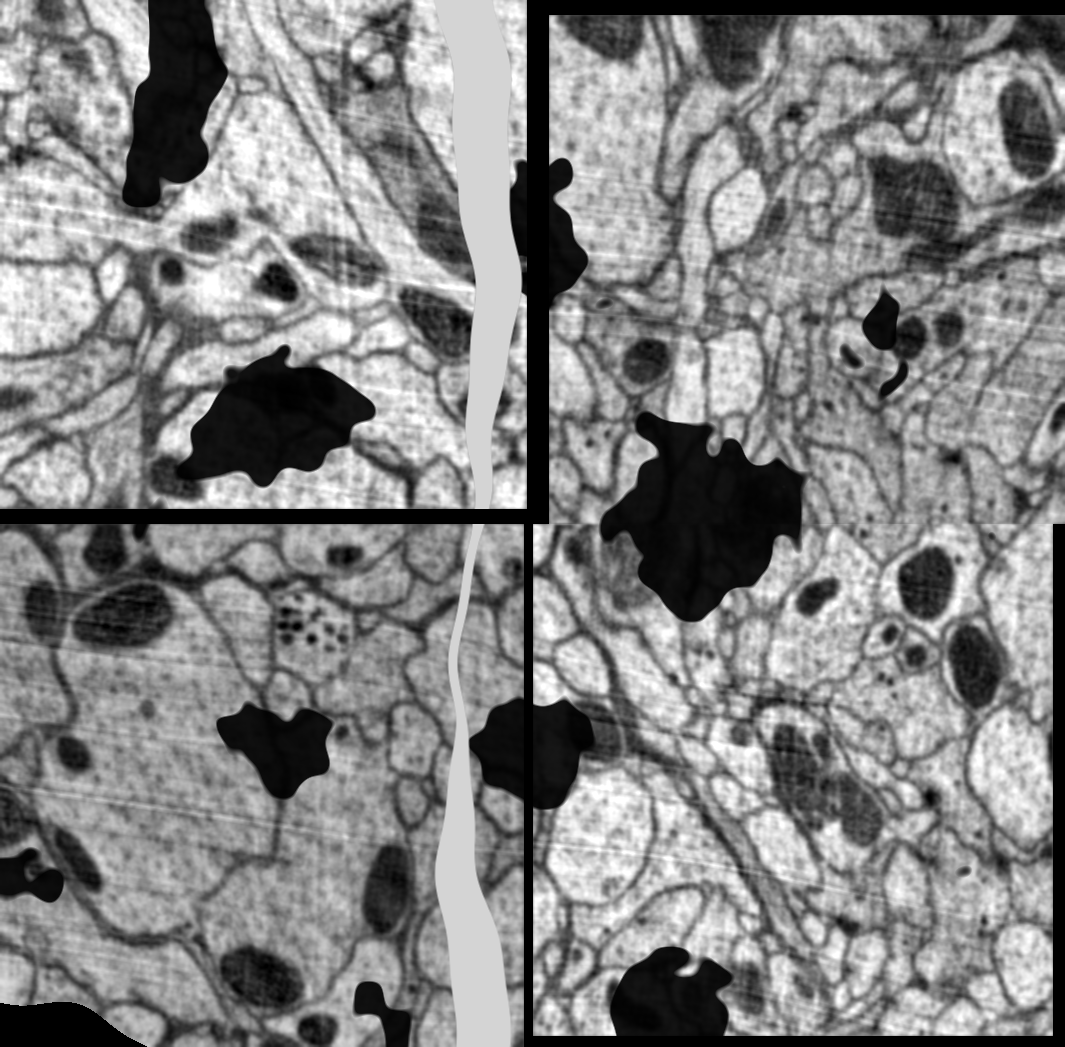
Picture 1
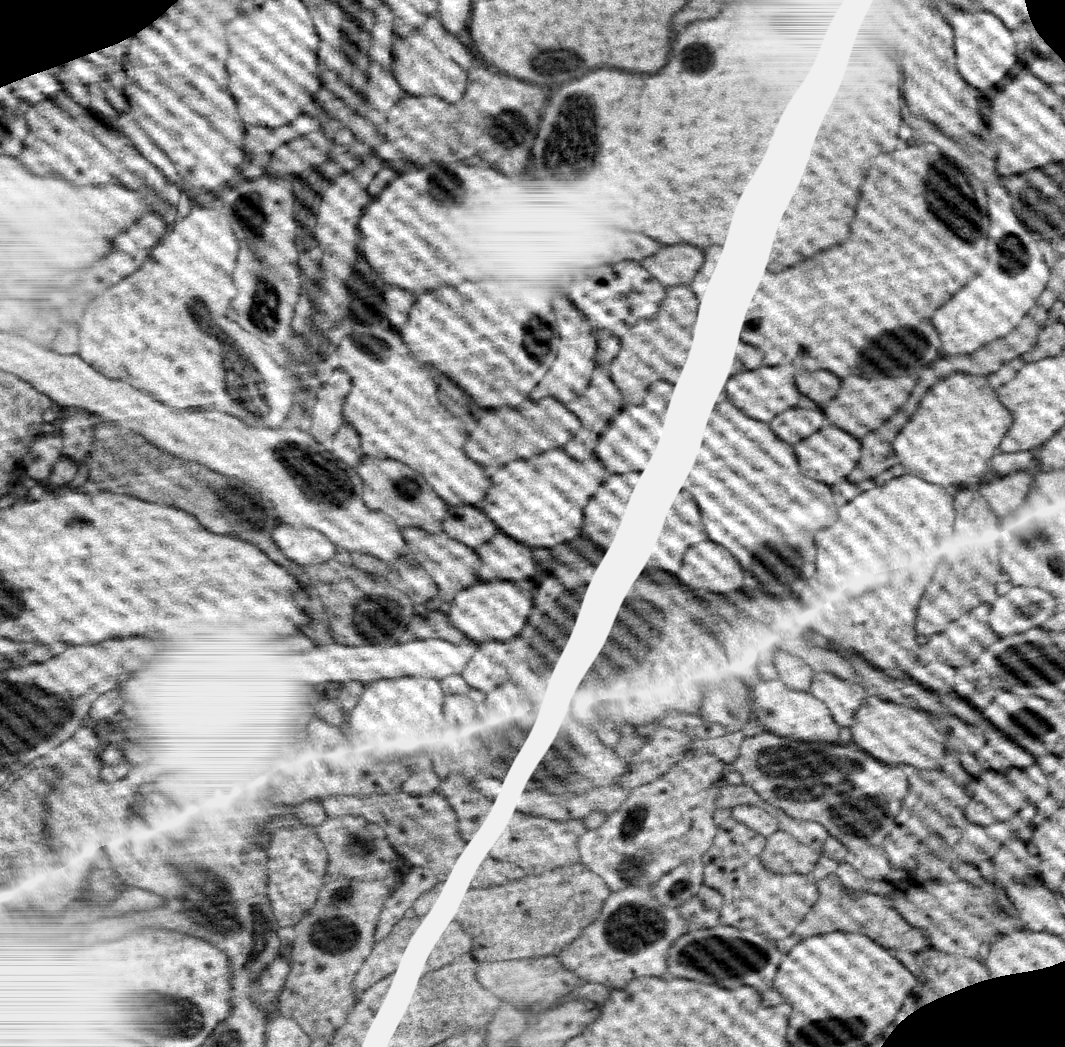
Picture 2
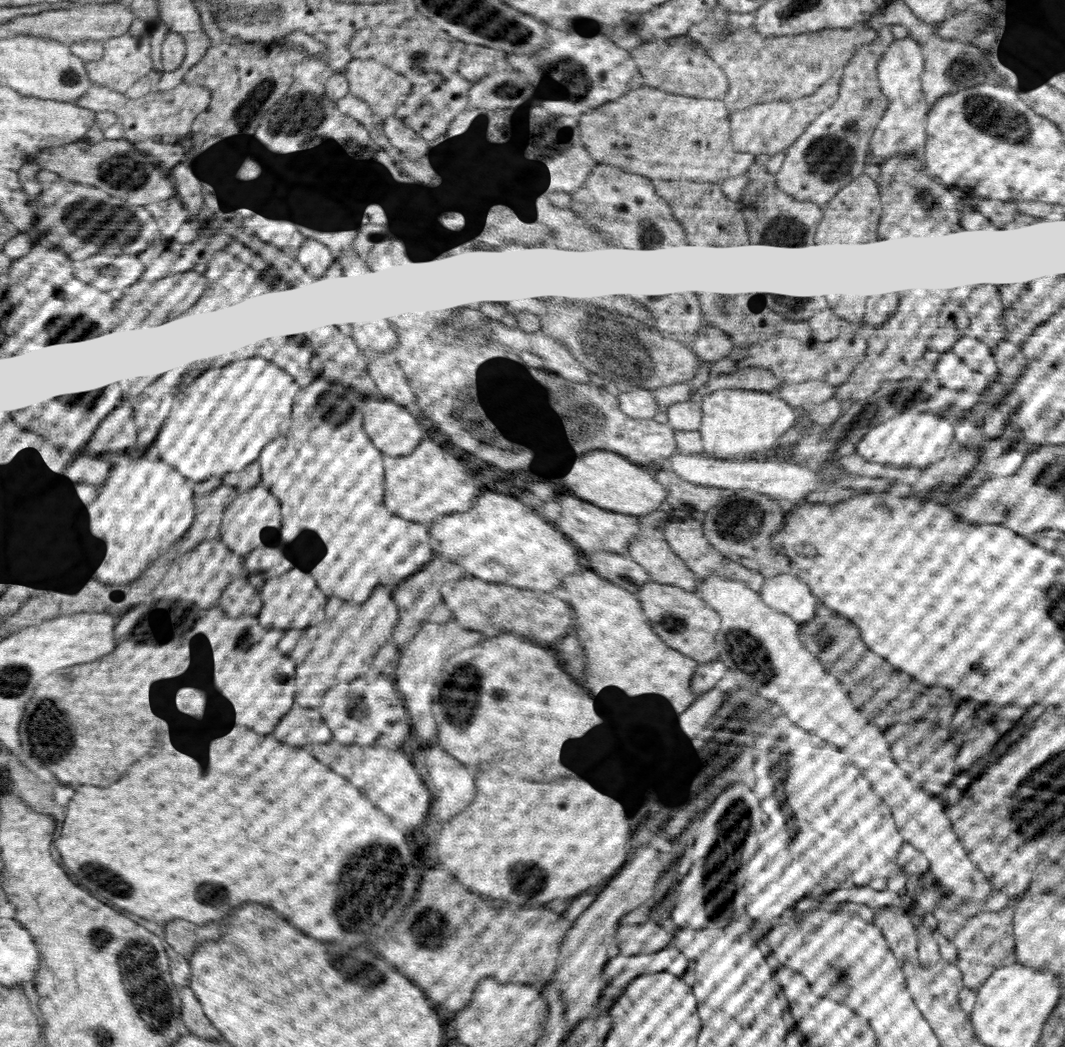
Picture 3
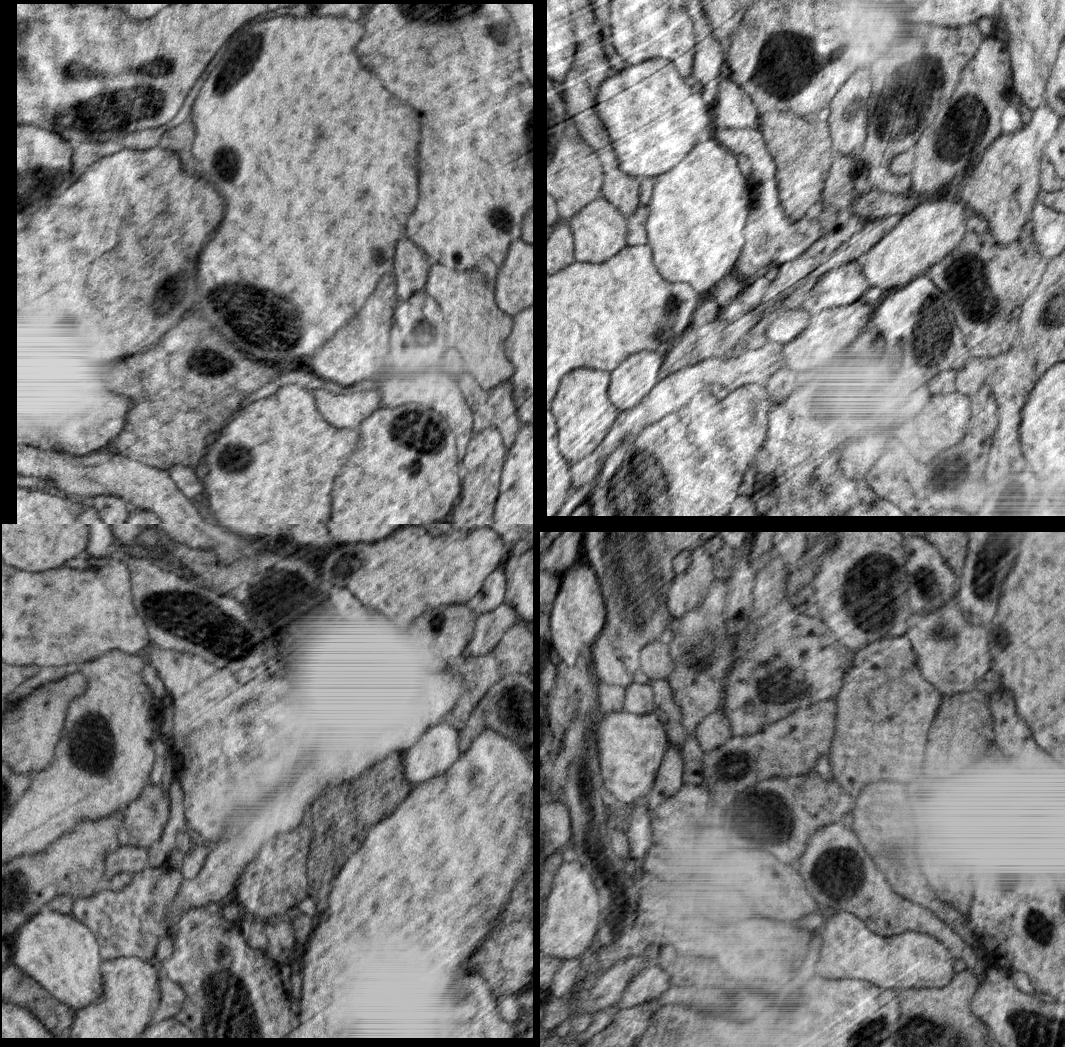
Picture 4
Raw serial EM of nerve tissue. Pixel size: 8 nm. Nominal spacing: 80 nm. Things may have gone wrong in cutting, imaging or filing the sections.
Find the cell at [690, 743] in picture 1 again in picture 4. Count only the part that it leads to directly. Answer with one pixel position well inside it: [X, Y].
[787, 325]

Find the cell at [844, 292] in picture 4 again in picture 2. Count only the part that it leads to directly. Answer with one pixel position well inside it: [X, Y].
[842, 698]

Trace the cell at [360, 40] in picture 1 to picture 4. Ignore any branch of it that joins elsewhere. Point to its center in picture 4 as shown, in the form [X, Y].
[280, 940]

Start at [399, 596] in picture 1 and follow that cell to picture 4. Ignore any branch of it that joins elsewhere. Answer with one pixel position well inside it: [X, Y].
[444, 394]

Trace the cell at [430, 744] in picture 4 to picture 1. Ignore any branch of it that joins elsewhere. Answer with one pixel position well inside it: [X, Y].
[569, 317]

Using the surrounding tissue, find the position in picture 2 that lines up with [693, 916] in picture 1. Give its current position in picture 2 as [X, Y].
[952, 619]

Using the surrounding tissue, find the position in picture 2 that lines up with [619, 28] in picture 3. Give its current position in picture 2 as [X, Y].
[601, 999]

